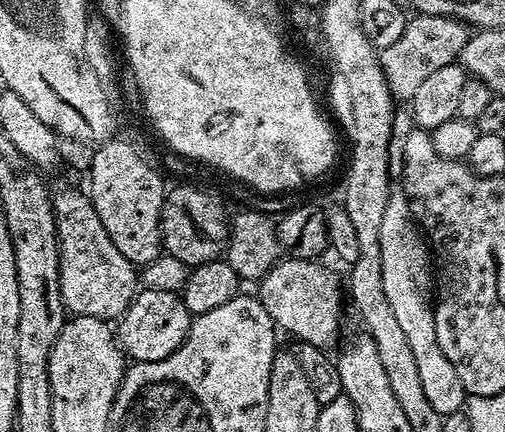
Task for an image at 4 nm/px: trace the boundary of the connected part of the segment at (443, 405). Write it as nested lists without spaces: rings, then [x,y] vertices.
[[[389,191],[386,211],[382,213],[382,230],[378,230],[378,246],[382,250],[382,287],[403,330],[406,342],[418,365],[418,378],[430,406],[440,416],[461,411],[466,404],[466,393],[454,362],[442,354],[438,334],[434,330],[434,272],[430,267],[430,248],[426,237],[412,217],[408,198],[403,191]]]

